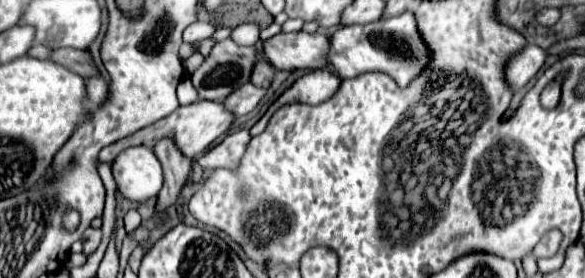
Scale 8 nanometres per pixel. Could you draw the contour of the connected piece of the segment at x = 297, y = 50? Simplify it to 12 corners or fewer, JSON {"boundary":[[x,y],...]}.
{"boundary":[[279,33],[263,41],[275,71],[327,67],[321,33]]}

